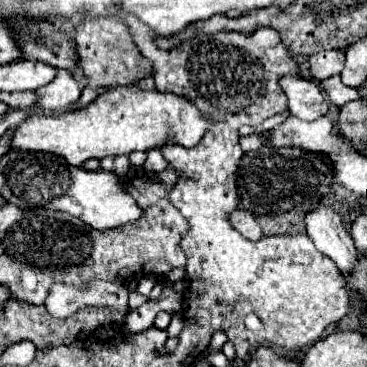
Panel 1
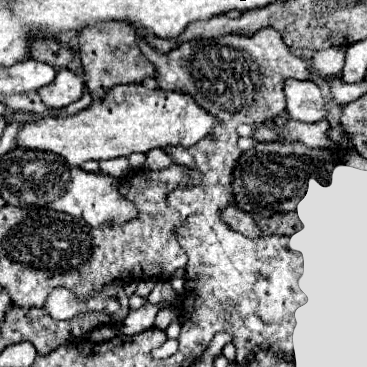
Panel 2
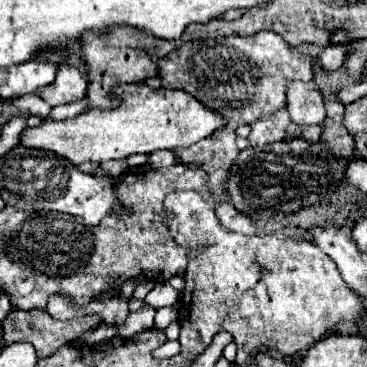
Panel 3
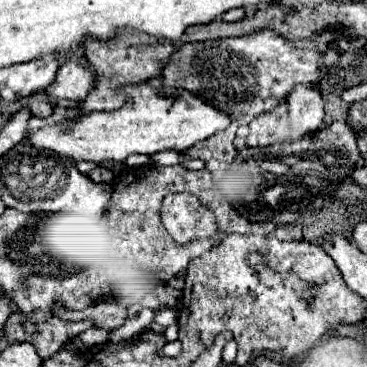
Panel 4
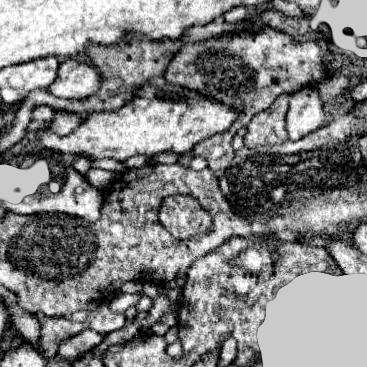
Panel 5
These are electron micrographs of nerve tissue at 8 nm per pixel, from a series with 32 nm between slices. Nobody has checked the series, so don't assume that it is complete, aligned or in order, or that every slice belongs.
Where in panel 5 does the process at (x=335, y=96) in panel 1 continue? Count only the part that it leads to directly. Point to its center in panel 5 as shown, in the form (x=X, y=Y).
(x=366, y=91)

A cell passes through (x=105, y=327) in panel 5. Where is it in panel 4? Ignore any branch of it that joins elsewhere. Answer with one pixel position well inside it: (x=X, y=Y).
(x=107, y=317)

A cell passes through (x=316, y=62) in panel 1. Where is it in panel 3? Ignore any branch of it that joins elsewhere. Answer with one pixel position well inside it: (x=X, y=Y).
(x=331, y=59)

